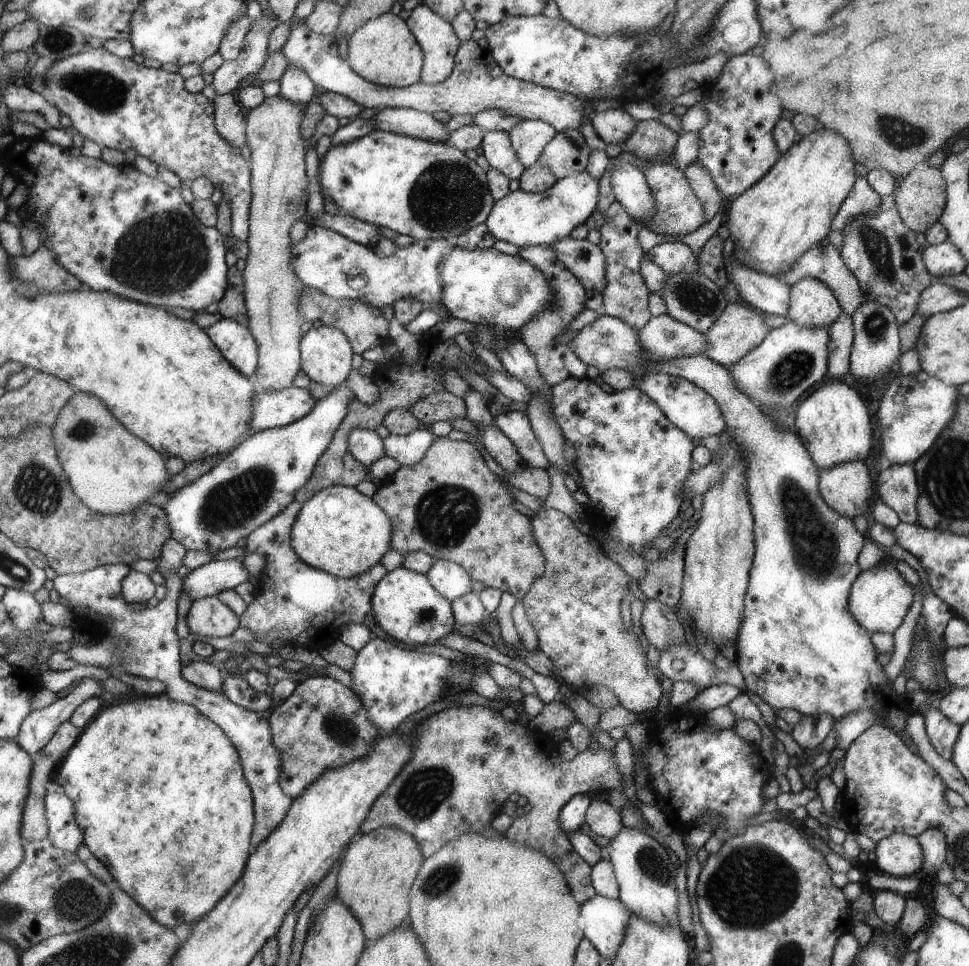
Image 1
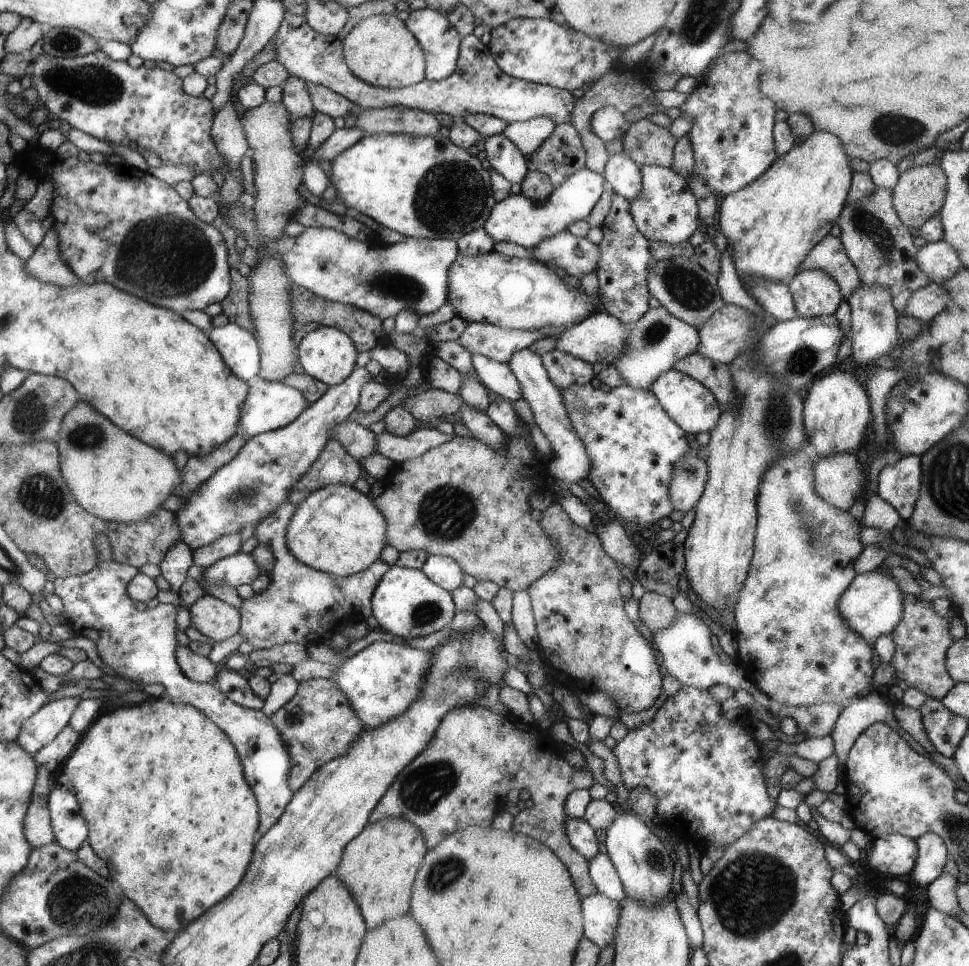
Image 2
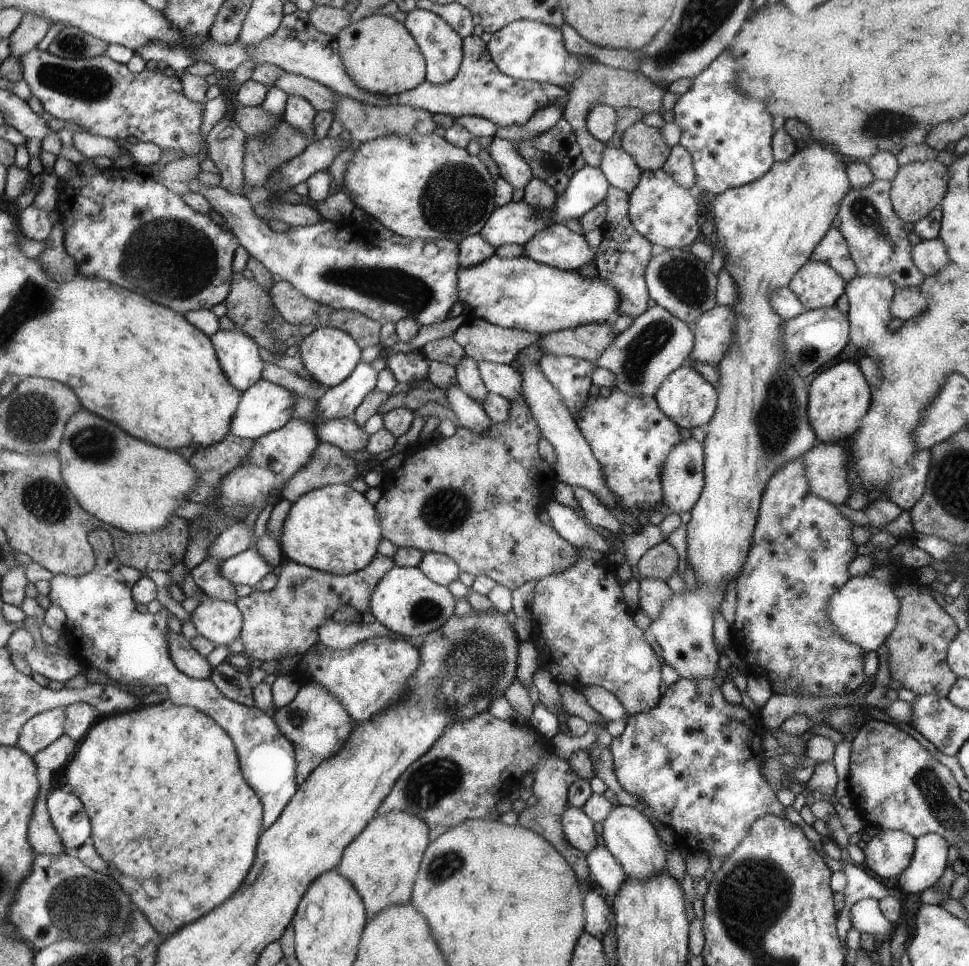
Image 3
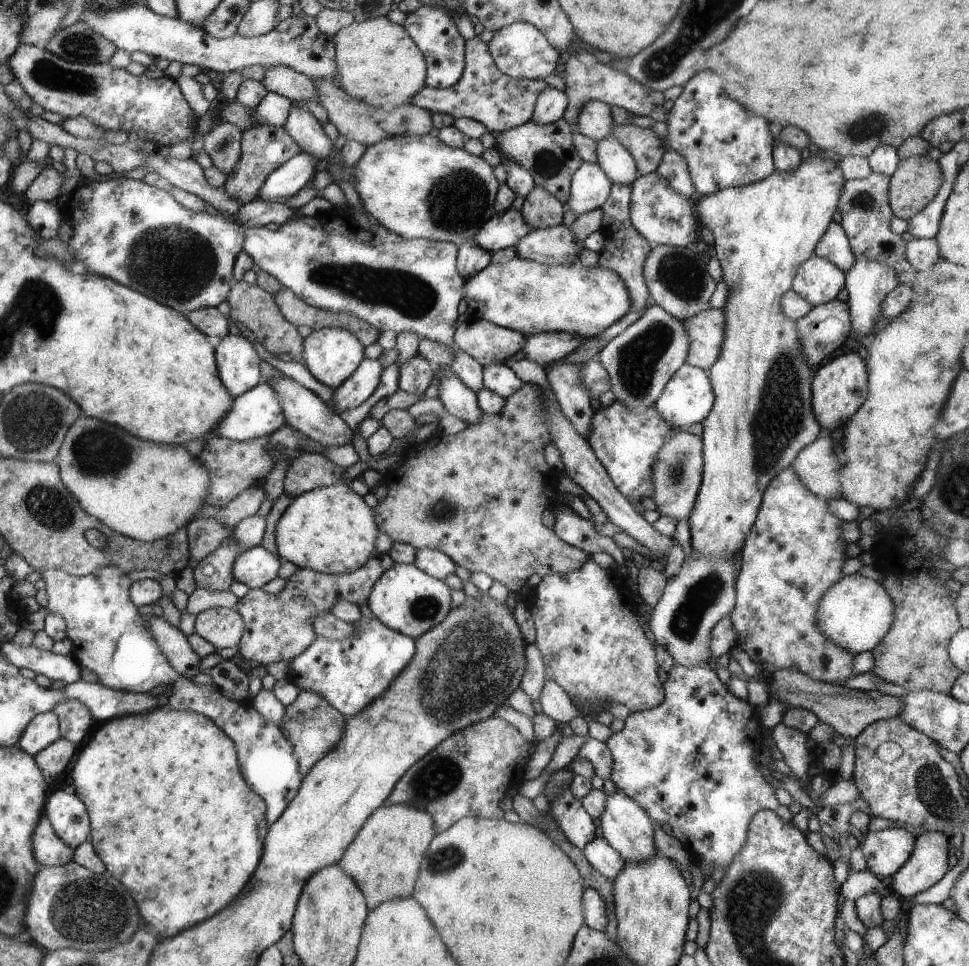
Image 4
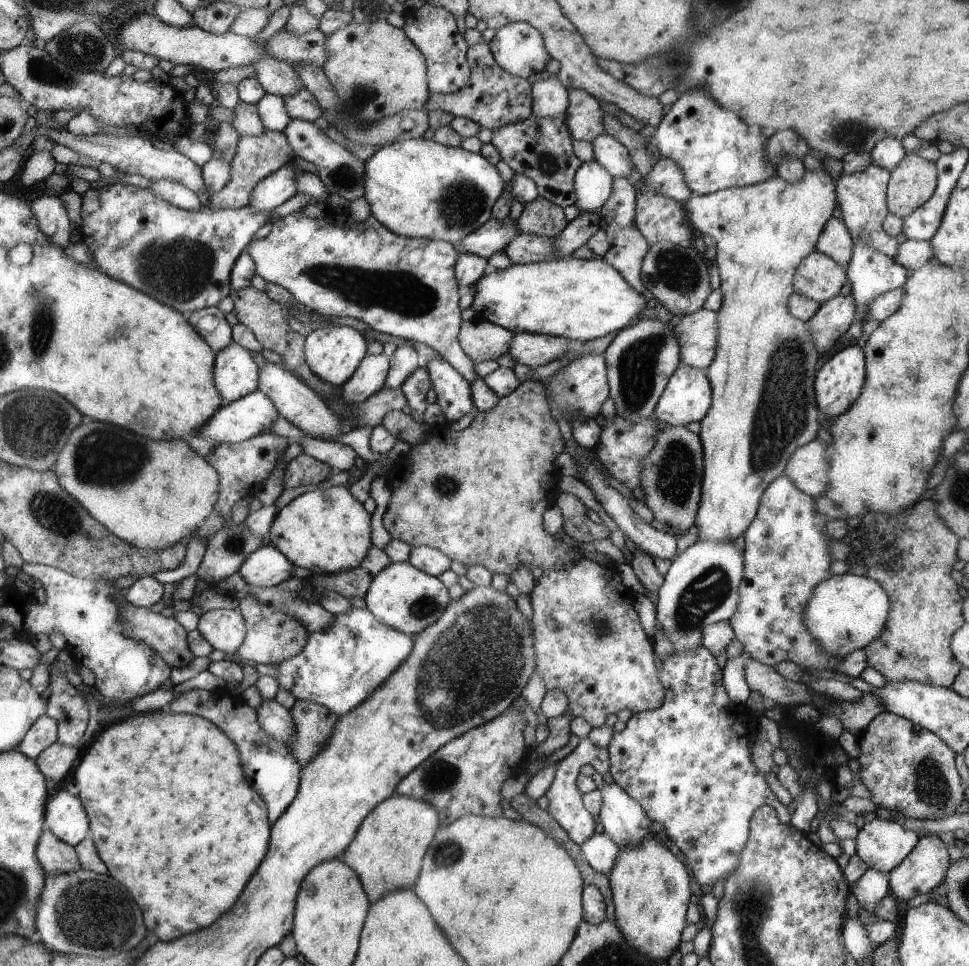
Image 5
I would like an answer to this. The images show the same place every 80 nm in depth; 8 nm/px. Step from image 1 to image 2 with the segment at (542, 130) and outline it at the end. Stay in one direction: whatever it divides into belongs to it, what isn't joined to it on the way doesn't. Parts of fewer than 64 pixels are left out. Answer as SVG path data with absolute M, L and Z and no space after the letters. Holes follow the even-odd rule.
M540 116L526 121L513 121L503 129L502 133L527 158L542 145L556 125L550 117Z

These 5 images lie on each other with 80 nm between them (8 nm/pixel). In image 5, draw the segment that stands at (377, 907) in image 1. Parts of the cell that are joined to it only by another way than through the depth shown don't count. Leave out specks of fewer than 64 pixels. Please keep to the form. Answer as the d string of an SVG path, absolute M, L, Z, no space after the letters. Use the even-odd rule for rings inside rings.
M395 794L382 800L362 820L363 828L359 828L355 844L351 842L342 852L342 861L353 872L359 872L359 880L363 880L363 888L367 888L371 902L393 890L411 890L417 882L425 848L437 830L437 822L438 813L429 803Z

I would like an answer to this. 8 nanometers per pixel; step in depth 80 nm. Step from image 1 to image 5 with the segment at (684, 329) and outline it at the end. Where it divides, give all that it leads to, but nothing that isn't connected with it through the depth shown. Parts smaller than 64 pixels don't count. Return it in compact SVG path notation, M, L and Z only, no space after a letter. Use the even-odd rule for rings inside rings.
M643 318L620 331L602 352L606 361L609 396L617 415L638 421L652 414L668 378L680 365L680 344L672 331L674 321Z

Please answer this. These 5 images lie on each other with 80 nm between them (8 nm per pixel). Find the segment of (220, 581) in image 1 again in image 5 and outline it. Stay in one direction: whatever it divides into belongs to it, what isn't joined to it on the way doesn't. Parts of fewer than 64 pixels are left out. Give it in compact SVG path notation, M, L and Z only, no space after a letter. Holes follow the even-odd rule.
M262 544L241 565L239 575L248 585L274 587L290 578L291 561L273 544Z

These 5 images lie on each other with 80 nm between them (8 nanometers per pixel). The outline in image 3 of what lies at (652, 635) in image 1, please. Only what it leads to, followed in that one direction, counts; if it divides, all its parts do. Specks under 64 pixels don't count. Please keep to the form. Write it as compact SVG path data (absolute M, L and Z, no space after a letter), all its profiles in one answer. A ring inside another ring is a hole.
M641 578L638 584L638 608L651 621L655 620L672 592L667 584L657 579Z

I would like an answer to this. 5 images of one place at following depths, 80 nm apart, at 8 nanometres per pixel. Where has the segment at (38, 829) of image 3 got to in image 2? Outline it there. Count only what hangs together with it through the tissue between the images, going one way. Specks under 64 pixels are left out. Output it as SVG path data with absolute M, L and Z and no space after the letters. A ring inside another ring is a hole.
M41 765L38 768L38 782L35 783L29 812L25 818L25 834L32 847L57 843L49 808L52 793L49 784L51 784L51 771L47 766Z

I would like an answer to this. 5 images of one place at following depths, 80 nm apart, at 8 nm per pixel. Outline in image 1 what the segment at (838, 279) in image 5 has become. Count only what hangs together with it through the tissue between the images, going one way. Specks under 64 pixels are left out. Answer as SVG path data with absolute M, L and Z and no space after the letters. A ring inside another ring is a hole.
M803 277L793 283L789 297L784 319L802 327L829 328L842 312L842 307L832 290L813 277Z

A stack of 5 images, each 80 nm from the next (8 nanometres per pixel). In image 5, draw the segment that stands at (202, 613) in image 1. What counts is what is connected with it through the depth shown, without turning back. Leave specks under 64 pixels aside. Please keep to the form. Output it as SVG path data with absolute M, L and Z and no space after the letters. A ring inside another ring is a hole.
M238 608L212 609L199 616L198 629L211 644L236 658L247 634L246 617Z

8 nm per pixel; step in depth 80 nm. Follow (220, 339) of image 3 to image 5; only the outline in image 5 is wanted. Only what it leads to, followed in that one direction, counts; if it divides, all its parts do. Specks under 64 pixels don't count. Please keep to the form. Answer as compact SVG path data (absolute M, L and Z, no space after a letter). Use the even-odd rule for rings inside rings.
M233 340L217 354L214 377L218 391L230 403L256 391L260 386L260 370L253 351Z

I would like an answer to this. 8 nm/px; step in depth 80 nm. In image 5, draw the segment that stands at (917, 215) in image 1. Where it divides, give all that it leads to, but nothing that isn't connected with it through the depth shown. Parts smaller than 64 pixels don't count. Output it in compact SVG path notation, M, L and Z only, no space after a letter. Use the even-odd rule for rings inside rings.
M905 154L899 164L889 171L889 184L886 188L886 204L891 214L899 218L910 215L914 210L921 207L927 199L934 194L937 186L938 169L934 162L919 157L916 154Z

